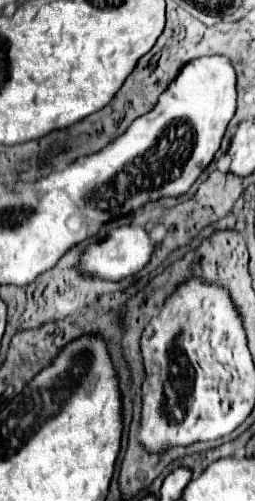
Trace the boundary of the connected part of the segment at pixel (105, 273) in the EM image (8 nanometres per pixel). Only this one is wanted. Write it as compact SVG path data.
M119 226L113 228L109 232L109 236L105 240L101 240L99 244L89 244L85 248L85 252L79 258L79 268L83 272L91 272L97 278L103 280L121 280L125 276L137 274L141 268L145 268L145 264L149 264L151 256L155 254L157 244L151 240L149 232L141 226Z

